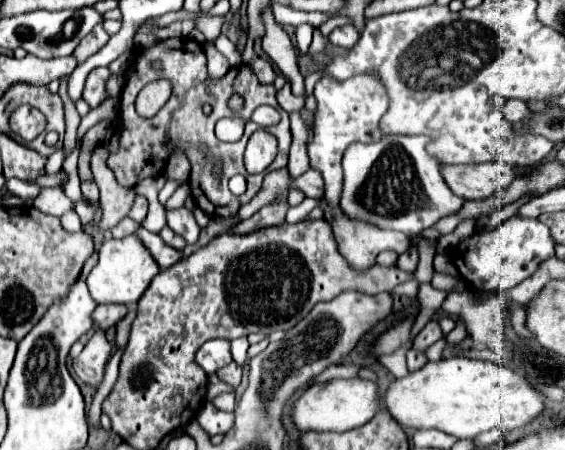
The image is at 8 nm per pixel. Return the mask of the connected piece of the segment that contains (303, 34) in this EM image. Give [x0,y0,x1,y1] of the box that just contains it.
[296,24,312,54]

